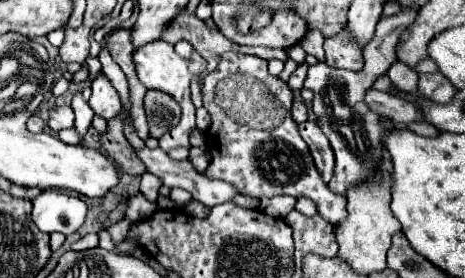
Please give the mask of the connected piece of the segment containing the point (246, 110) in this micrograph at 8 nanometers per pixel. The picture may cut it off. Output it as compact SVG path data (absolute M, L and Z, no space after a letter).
M227 52L219 60L219 66L201 80L201 90L203 106L211 116L211 126L205 132L211 134L211 164L205 176L231 182L241 194L253 198L279 194L305 196L317 204L319 214L331 224L343 222L347 216L345 196L333 194L317 174L309 148L291 116L293 90L287 82L267 72L267 60Z

